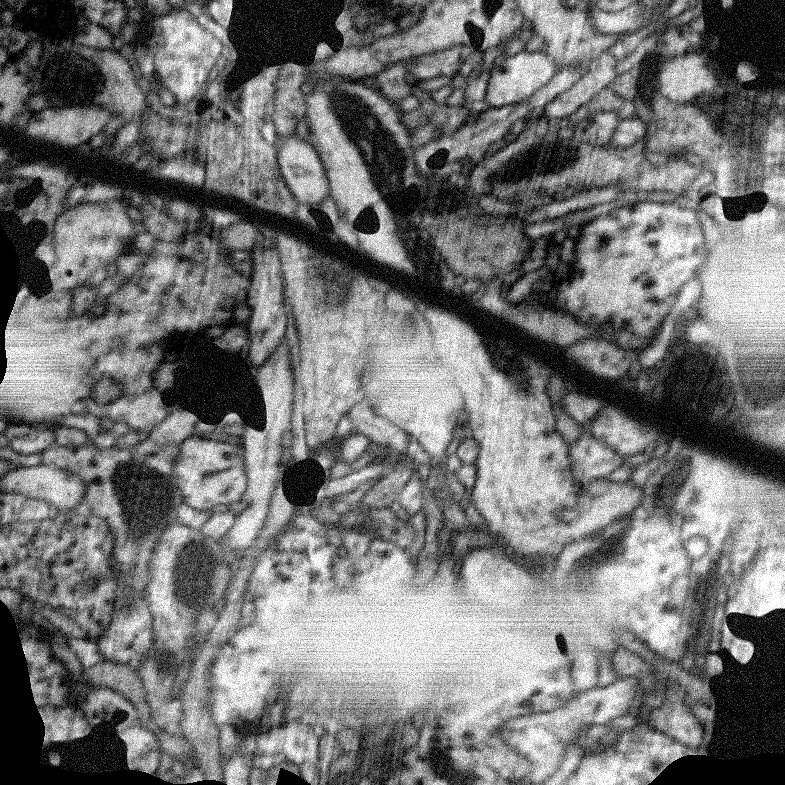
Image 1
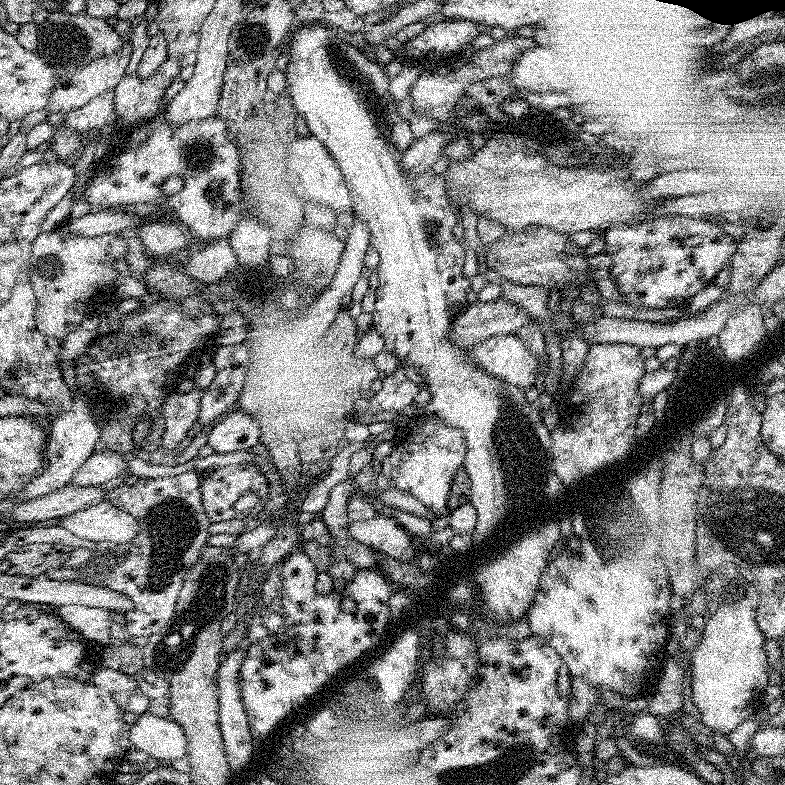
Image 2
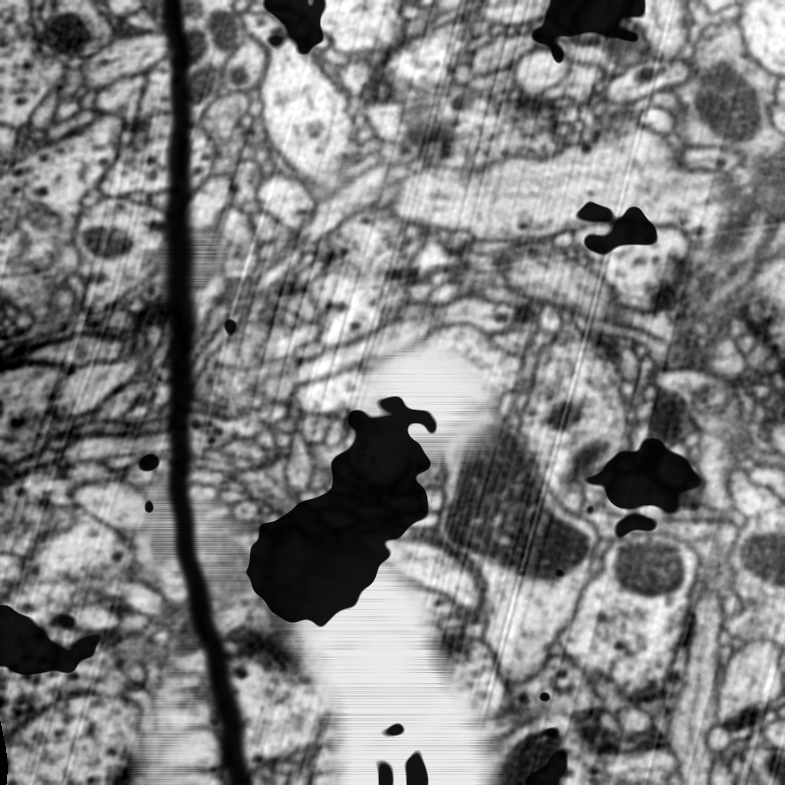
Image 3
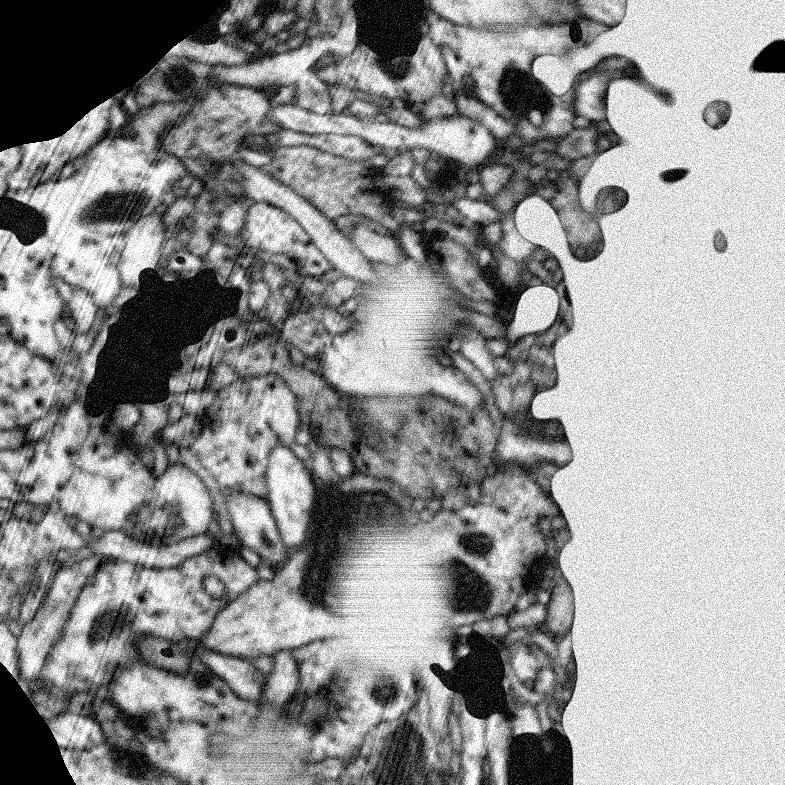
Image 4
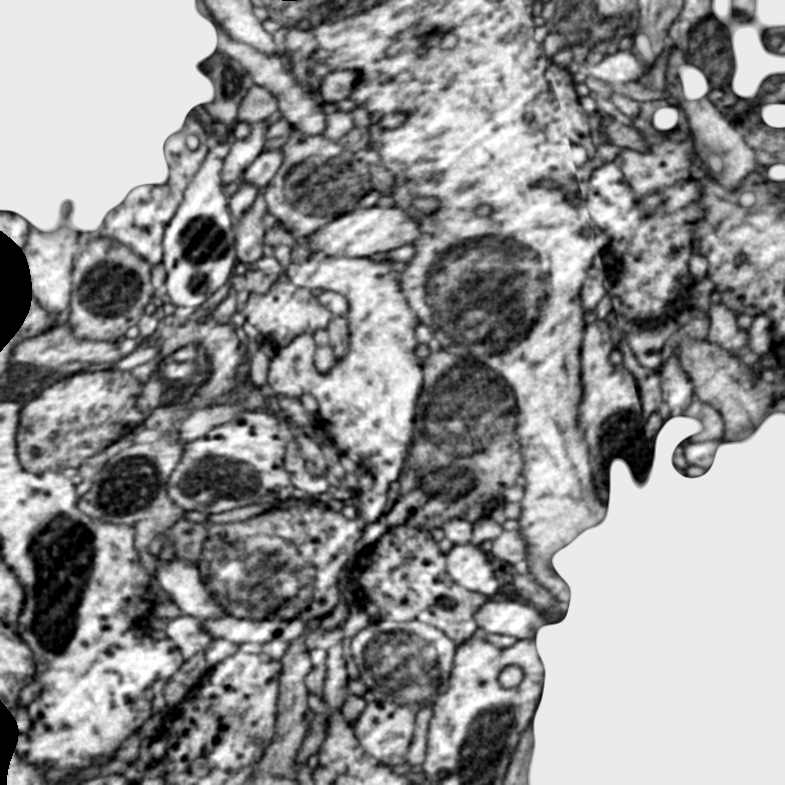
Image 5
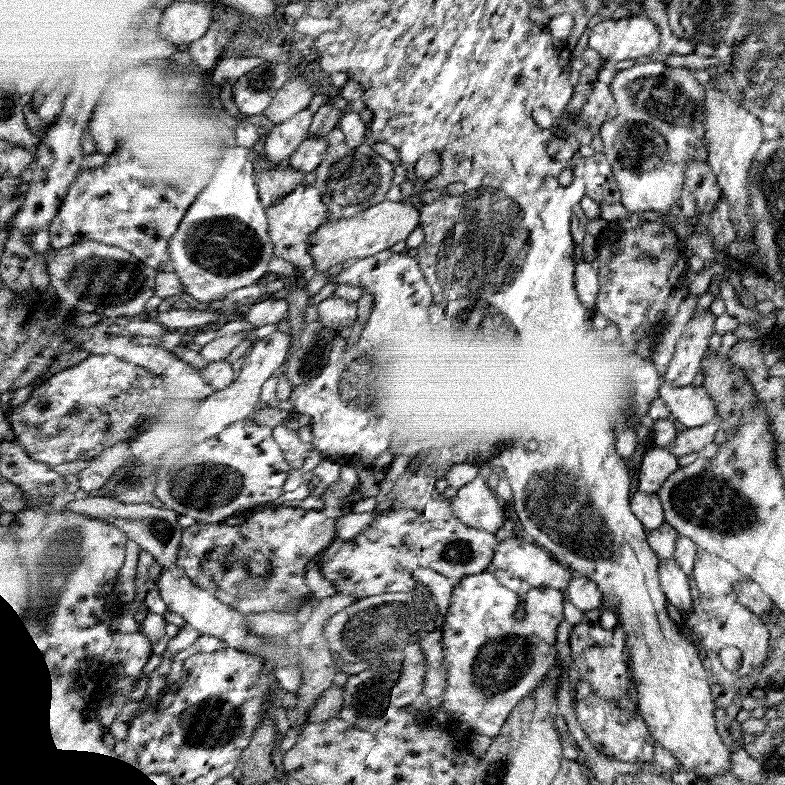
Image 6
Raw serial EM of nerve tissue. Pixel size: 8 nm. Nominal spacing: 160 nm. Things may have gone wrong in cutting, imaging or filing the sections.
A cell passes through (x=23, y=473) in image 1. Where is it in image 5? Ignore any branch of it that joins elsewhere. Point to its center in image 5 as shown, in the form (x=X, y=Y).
(x=180, y=578)

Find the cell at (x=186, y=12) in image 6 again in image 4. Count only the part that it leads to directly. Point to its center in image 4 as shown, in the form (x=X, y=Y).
(x=602, y=2)

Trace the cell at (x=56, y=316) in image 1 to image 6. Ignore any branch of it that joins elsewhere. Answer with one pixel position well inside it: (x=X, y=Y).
(x=104, y=281)

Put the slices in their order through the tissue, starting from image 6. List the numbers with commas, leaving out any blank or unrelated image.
6, 5, 4, 3, 2, 1

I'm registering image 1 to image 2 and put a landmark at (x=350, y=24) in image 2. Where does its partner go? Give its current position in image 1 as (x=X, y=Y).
(x=349, y=59)

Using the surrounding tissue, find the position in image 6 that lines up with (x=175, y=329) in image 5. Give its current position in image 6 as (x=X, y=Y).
(x=181, y=328)

